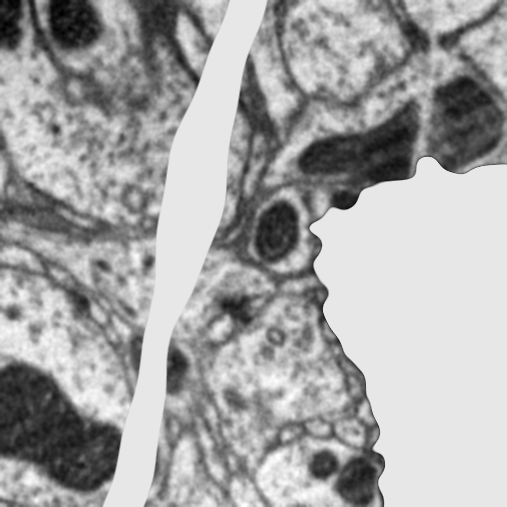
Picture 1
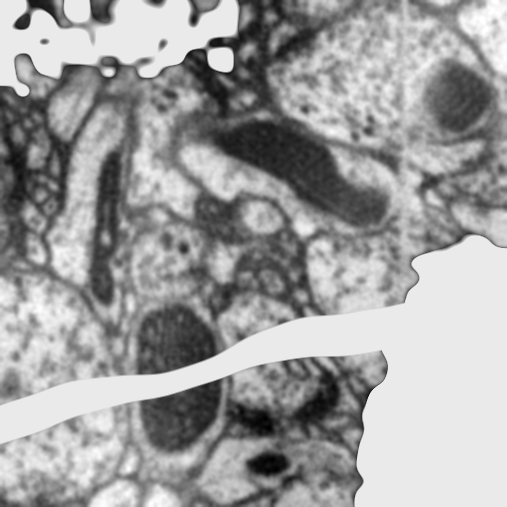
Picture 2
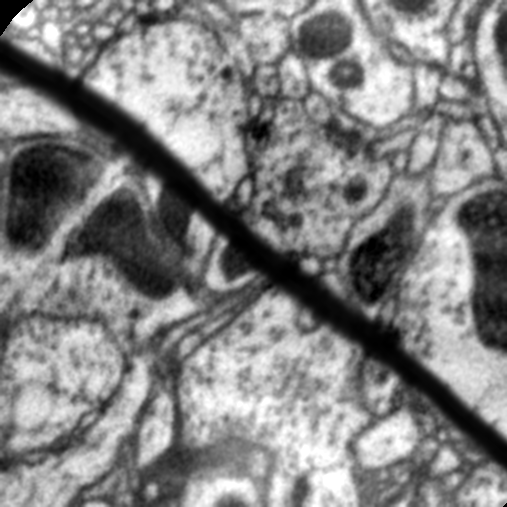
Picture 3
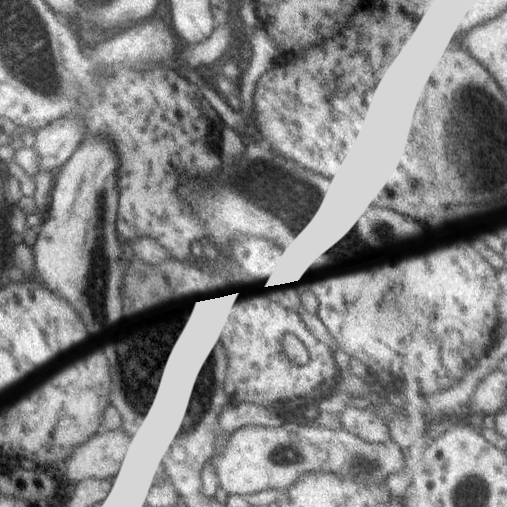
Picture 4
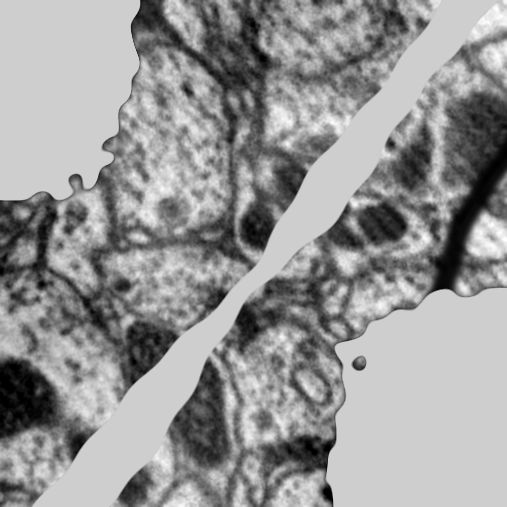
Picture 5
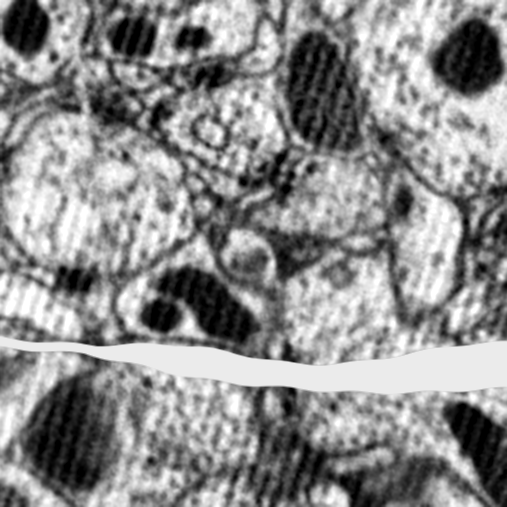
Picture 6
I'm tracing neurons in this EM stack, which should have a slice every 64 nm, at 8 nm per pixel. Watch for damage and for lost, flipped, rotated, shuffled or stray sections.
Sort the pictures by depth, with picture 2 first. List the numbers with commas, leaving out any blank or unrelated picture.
2, 4, 6, 5, 3, 1

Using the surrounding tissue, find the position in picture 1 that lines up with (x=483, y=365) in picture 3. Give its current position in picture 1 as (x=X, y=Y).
(x=1, y=348)

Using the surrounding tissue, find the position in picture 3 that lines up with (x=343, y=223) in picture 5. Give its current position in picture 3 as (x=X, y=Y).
(x=192, y=232)

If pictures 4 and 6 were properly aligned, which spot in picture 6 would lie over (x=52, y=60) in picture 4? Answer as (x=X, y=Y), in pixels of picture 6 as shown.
(x=471, y=453)

